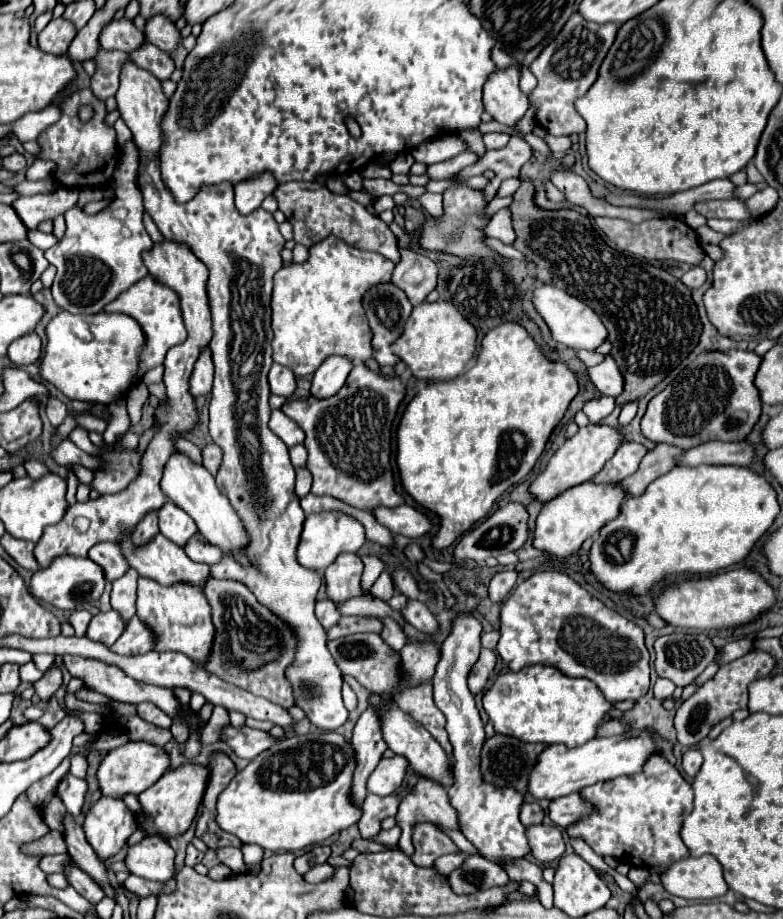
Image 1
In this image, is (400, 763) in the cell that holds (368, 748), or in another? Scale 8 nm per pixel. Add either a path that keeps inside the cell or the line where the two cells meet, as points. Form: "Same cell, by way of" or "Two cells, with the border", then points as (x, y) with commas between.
Two cells, with the border (369, 793), (366, 788), (367, 781), (369, 780), (370, 774), (374, 771), (374, 768), (376, 768), (376, 766), (380, 763), (380, 760), (383, 758)

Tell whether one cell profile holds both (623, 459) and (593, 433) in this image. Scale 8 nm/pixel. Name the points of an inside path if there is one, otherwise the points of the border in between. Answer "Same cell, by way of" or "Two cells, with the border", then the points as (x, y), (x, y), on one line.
Two cells, with the border (592, 480), (595, 475), (598, 475), (598, 472), (602, 471), (606, 462), (614, 456), (616, 450), (625, 441)

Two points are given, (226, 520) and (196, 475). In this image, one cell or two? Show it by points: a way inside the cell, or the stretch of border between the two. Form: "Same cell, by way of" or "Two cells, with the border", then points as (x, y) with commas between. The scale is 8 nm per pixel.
Same cell, by way of (209, 497)

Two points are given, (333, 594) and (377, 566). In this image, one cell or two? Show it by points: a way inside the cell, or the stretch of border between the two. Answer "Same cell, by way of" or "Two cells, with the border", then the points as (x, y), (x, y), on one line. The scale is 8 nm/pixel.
Two cells, with the border (361, 557), (361, 561), (363, 562), (361, 587), (364, 594)

